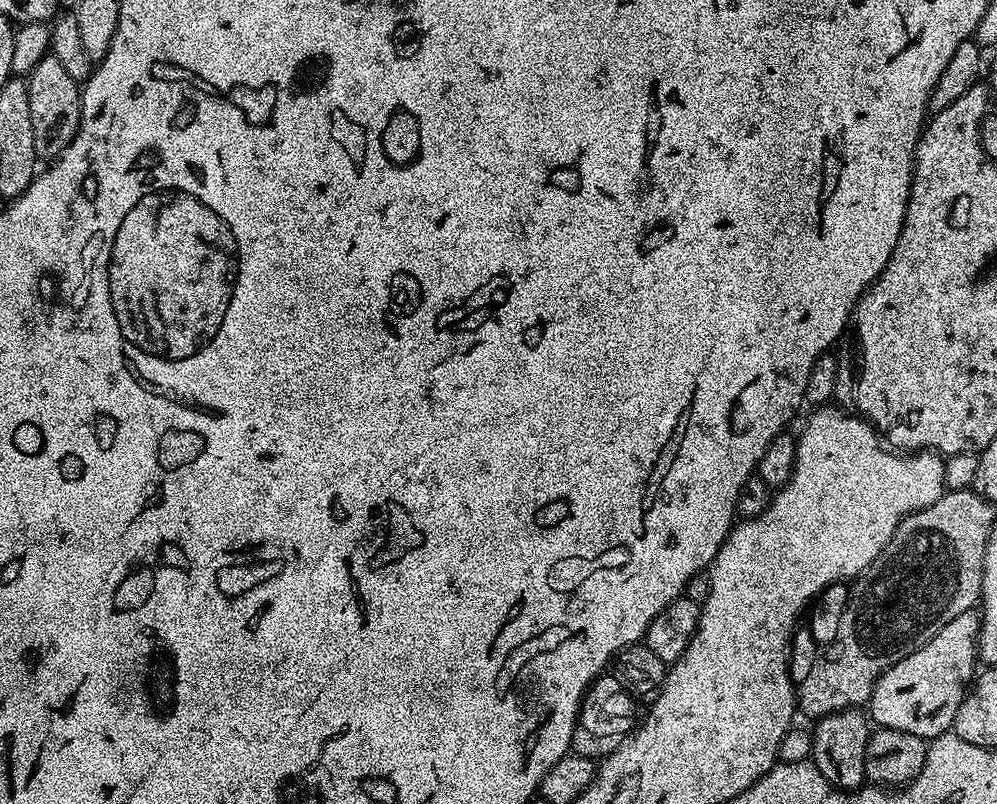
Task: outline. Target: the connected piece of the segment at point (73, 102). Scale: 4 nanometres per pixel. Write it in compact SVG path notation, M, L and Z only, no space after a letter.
M47 55L26 77L30 98L30 123L34 125L34 146L37 157L55 158L64 152L80 128L81 85L70 78L54 55Z

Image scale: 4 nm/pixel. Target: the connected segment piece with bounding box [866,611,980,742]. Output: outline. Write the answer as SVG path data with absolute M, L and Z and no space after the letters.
M975 611L958 614L958 618L946 622L934 638L914 650L914 654L906 654L893 668L881 672L866 705L871 723L918 734L929 742L949 731L978 668L976 635L979 632L980 617Z

